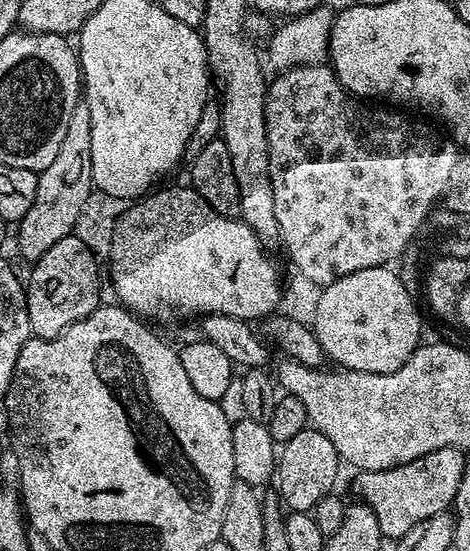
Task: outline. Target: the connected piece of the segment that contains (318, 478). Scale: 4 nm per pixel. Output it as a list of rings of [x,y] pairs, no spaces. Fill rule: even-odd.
[[[310,425],[301,433],[297,433],[297,437],[282,444],[277,451],[273,483],[274,486],[279,486],[277,494],[284,508],[288,512],[314,512],[317,501],[336,490],[339,467],[341,468],[341,460],[337,449],[333,449],[333,441],[329,441],[325,433],[316,431]]]

